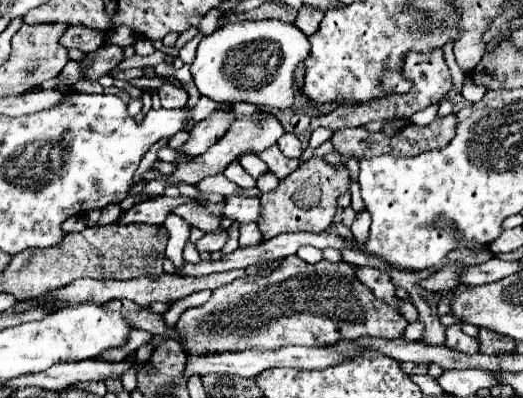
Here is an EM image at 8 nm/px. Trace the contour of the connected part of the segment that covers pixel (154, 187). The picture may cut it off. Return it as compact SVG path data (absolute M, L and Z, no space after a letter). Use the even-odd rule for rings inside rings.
M267 114L267 116L269 116L269 118L267 118L267 124L261 124L261 126L259 126L259 124L251 124L251 120L235 120L235 122L231 124L231 128L227 130L227 134L225 134L219 142L215 142L207 152L203 152L201 156L197 156L193 162L179 164L177 170L175 170L173 174L169 174L167 178L159 178L159 180L147 182L141 196L145 196L145 198L163 196L163 192L165 192L167 186L177 186L177 184L181 184L181 182L195 186L197 182L201 182L201 180L207 178L207 176L223 174L223 170L225 170L231 162L239 160L243 154L247 154L247 152L259 154L259 152L263 152L265 148L273 146L273 144L285 134L285 130L283 130L283 126L279 124L279 120L277 120L273 114Z

